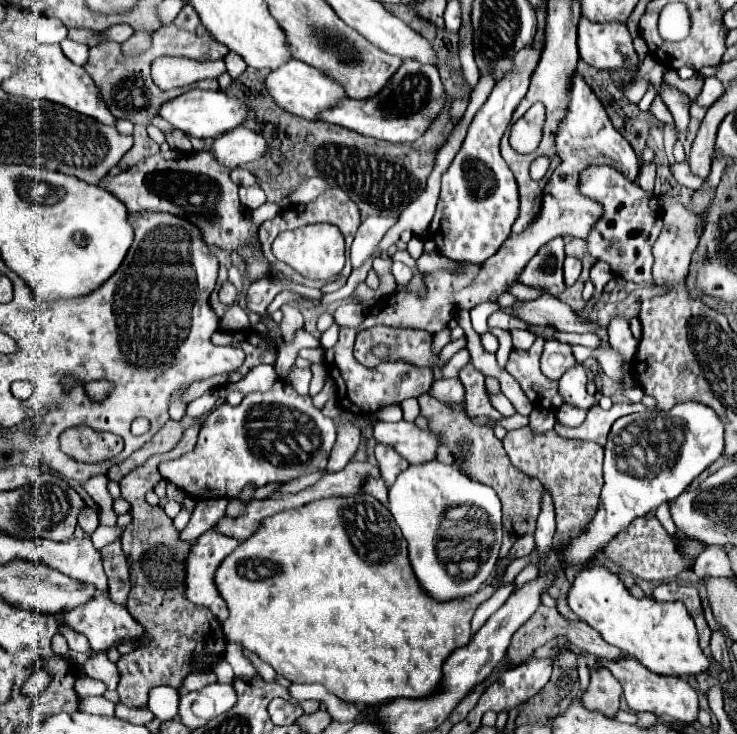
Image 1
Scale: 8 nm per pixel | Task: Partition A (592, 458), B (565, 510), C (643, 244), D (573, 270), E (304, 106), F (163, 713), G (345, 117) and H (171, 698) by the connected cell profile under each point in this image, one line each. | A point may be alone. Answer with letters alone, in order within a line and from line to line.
A B
C
D
E
F H
G

